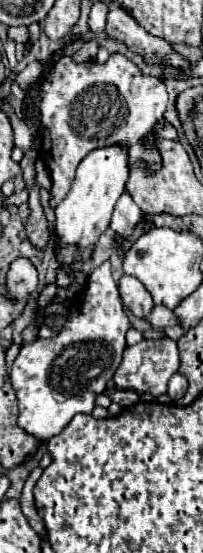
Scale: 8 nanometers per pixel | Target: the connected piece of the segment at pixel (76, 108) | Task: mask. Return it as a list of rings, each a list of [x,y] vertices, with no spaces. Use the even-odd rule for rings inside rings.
[[[113,54],[105,64],[97,64],[93,60],[77,64],[69,56],[61,56],[53,66],[49,78],[41,86],[41,104],[39,104],[39,112],[41,112],[39,118],[43,126],[39,156],[49,168],[53,180],[51,206],[55,208],[67,196],[79,162],[91,150],[103,148],[105,144],[131,144],[131,146],[137,144],[143,138],[143,134],[147,134],[161,122],[165,106],[167,106],[167,90],[163,80],[143,76],[139,68],[121,54]]]

